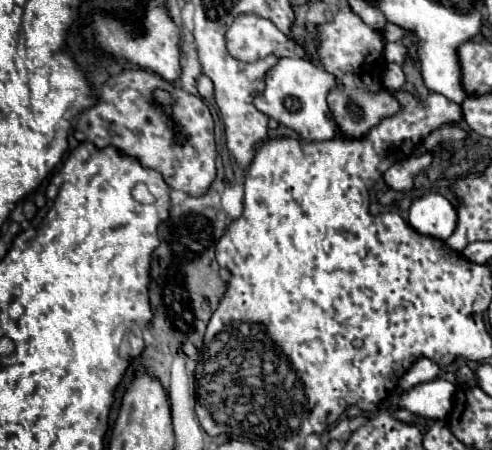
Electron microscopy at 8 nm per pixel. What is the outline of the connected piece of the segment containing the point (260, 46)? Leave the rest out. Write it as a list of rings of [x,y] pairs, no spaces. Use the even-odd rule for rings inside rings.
[[[241,16],[227,30],[227,48],[243,62],[255,62],[267,54],[305,58],[305,50],[283,34],[267,34],[267,20],[257,16]]]

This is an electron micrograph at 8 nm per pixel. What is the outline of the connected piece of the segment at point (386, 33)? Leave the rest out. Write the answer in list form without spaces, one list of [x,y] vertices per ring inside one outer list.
[[[387,23],[381,32],[387,42],[395,42],[402,36],[409,34],[406,30],[403,30],[402,28],[399,28],[399,26],[391,23]]]

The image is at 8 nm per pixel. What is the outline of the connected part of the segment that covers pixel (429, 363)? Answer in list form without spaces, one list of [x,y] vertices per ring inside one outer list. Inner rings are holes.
[[[421,358],[417,360],[411,370],[399,380],[397,388],[393,394],[401,394],[401,392],[407,392],[411,390],[413,386],[421,384],[421,382],[427,382],[427,380],[435,380],[437,378],[437,372],[439,372],[439,366],[433,362],[433,360],[427,360],[427,358]]]

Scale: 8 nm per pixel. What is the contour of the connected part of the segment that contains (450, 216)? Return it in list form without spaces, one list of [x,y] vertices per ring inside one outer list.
[[[429,194],[413,202],[409,210],[409,224],[419,234],[447,240],[455,232],[457,212],[445,196]]]

